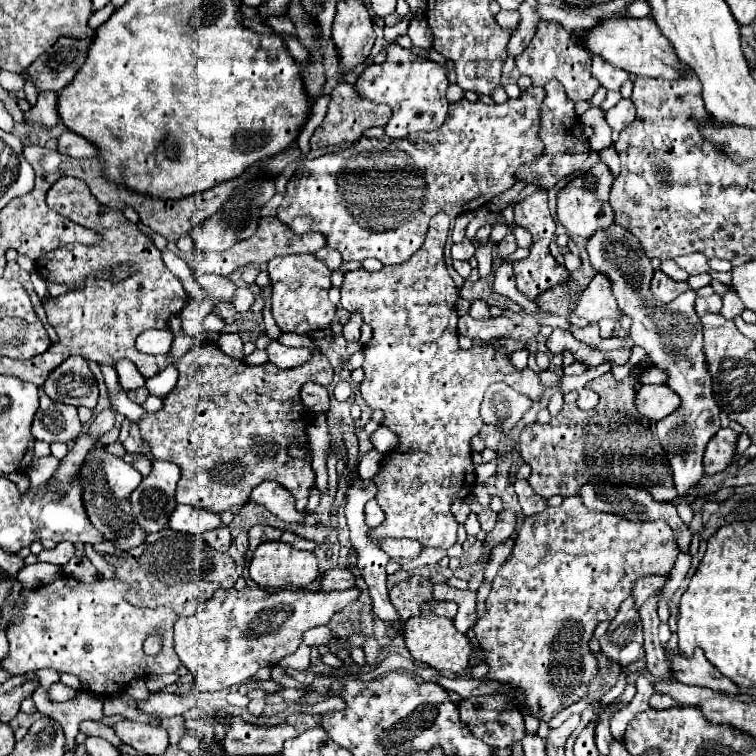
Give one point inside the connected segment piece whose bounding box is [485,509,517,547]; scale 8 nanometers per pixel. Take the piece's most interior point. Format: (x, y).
(507, 521)

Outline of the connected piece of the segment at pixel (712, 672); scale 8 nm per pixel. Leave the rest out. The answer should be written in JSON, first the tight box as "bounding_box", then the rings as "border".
{"bounding_box":[667,649,737,693],"border":[[[695,649],[693,657],[683,657],[683,653],[671,655],[667,653],[667,657],[673,663],[673,677],[681,683],[687,685],[703,685],[703,687],[711,687],[711,689],[719,689],[719,691],[729,691],[729,693],[737,693],[737,685],[727,679],[723,673],[717,671],[717,667],[713,667],[705,653],[701,649]]]}

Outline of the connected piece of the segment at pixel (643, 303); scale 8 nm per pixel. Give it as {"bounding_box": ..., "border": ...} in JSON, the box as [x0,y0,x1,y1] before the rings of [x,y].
{"bounding_box":[587,225,719,497],"border":[[[613,225],[607,231],[599,231],[587,241],[587,253],[591,265],[607,275],[613,283],[619,309],[633,319],[629,337],[635,345],[643,347],[655,367],[669,371],[667,385],[681,397],[681,407],[657,421],[657,439],[667,453],[673,469],[673,483],[679,497],[687,497],[699,483],[703,473],[703,451],[699,445],[707,445],[719,429],[719,403],[711,389],[711,375],[703,353],[703,327],[695,311],[695,291],[687,291],[671,303],[659,303],[651,297],[649,281],[653,277],[651,261],[643,255],[639,241],[621,225]]]}

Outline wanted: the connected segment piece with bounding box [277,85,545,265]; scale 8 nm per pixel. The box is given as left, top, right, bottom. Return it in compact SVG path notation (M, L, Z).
M531 85L529 89L521 91L521 95L517 99L507 99L501 105L483 105L481 101L467 101L461 99L457 103L449 105L449 115L443 123L443 127L439 127L439 131L431 131L431 133L423 133L423 135L409 135L403 139L389 139L389 137L379 137L379 139L367 139L363 137L359 143L355 143L351 149L339 151L339 153L327 153L321 155L317 159L307 159L297 171L295 175L289 179L287 183L287 193L277 209L277 219L281 223L285 223L287 227L291 227L291 231L295 233L303 233L303 231L317 231L321 235L325 235L327 239L327 247L329 249L337 249L343 257L343 261L363 261L367 257L379 259L383 265L397 265L397 263L405 263L407 259L411 259L413 253L417 253L425 241L427 235L427 225L429 219L433 215L437 215L439 211L447 213L451 219L459 217L461 213L469 213L475 209L485 207L493 197L505 193L507 189L511 189L517 183L517 167L519 165L527 165L527 163L535 163L539 161L545 153L545 145L539 139L539 121L541 121L541 105L543 105L543 97L545 97L545 89L543 87L535 87Z

